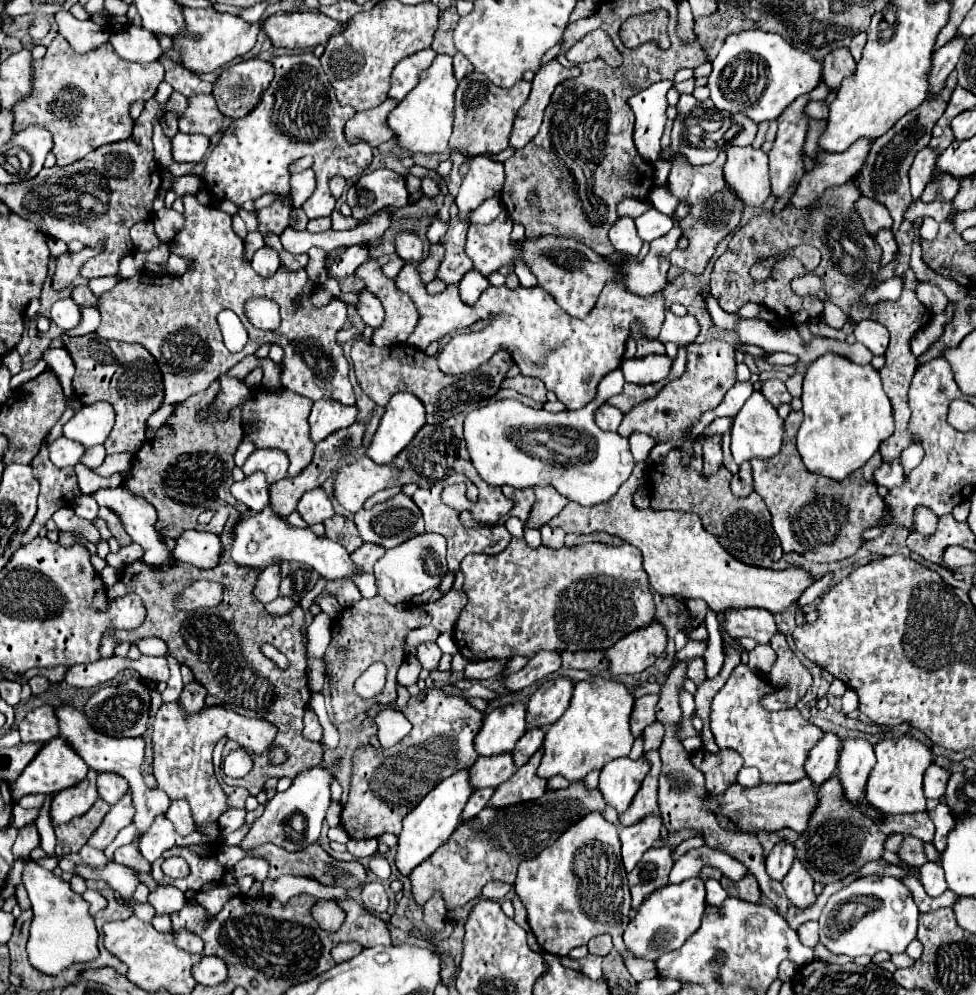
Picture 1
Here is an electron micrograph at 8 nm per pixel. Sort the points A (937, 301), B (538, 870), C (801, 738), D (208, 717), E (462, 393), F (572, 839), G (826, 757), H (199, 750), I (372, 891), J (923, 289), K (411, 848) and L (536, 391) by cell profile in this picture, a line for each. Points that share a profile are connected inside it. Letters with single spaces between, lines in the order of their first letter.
A J
B F
C
D H
E
G
I
K
L

